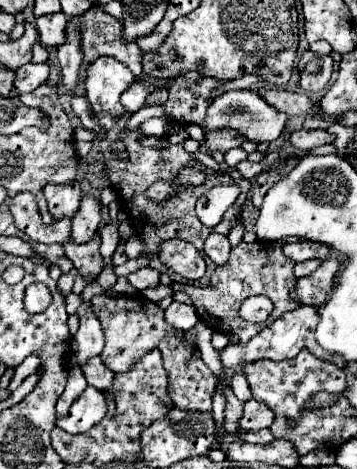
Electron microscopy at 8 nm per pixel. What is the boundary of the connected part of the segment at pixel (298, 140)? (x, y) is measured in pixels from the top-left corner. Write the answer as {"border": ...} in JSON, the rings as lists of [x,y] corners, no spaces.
{"border":[[[295,130],[291,134],[291,144],[299,150],[311,150],[315,146],[329,144],[329,132],[325,130]]]}

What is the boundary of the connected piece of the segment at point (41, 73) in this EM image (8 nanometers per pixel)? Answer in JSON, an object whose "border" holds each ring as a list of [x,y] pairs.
{"border":[[[27,64],[17,70],[15,88],[19,92],[31,92],[49,78],[49,64]]]}

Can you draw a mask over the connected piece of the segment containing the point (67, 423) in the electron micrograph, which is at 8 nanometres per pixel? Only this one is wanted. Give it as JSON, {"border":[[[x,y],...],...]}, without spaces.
{"border":[[[89,386],[75,400],[69,414],[63,416],[61,420],[57,420],[57,426],[69,434],[83,434],[83,432],[91,430],[93,426],[97,426],[101,422],[101,418],[105,418],[105,412],[107,412],[107,400],[105,400],[103,392]]]}

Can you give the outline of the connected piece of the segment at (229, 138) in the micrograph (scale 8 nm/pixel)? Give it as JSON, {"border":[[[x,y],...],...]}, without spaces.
{"border":[[[203,130],[205,142],[201,142],[199,152],[213,154],[213,152],[227,152],[231,148],[241,146],[247,139],[241,134],[235,134],[235,130]]]}

